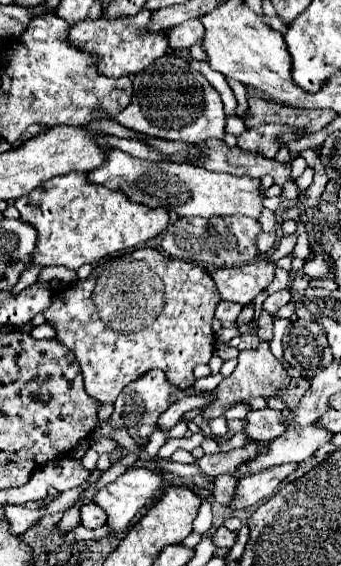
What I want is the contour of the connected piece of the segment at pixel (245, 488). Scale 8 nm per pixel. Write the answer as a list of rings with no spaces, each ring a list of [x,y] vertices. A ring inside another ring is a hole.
[[[283,463],[277,467],[269,467],[269,471],[257,471],[257,475],[247,475],[237,483],[237,499],[231,503],[233,509],[245,509],[269,499],[281,479],[291,475],[299,463]]]

